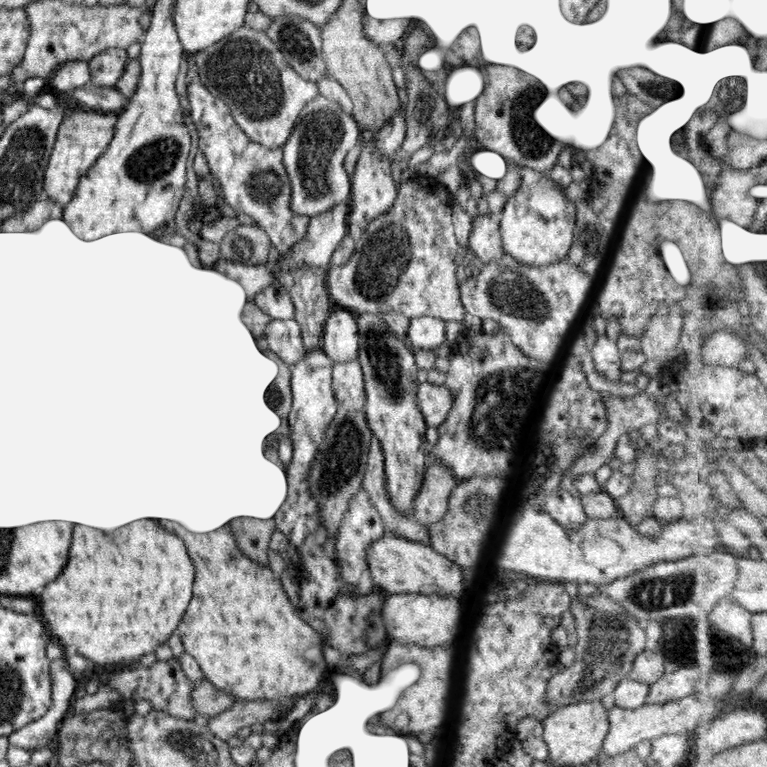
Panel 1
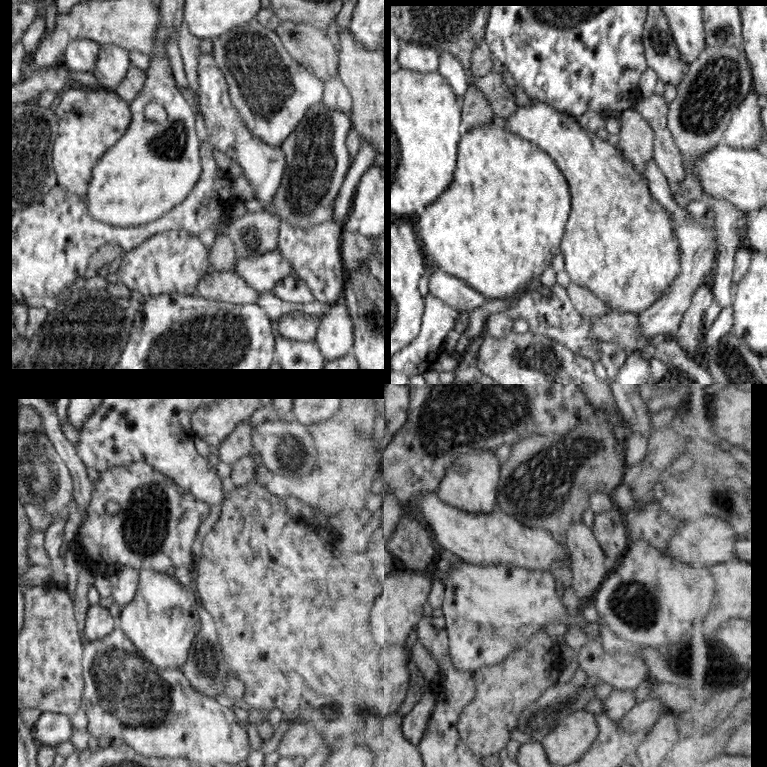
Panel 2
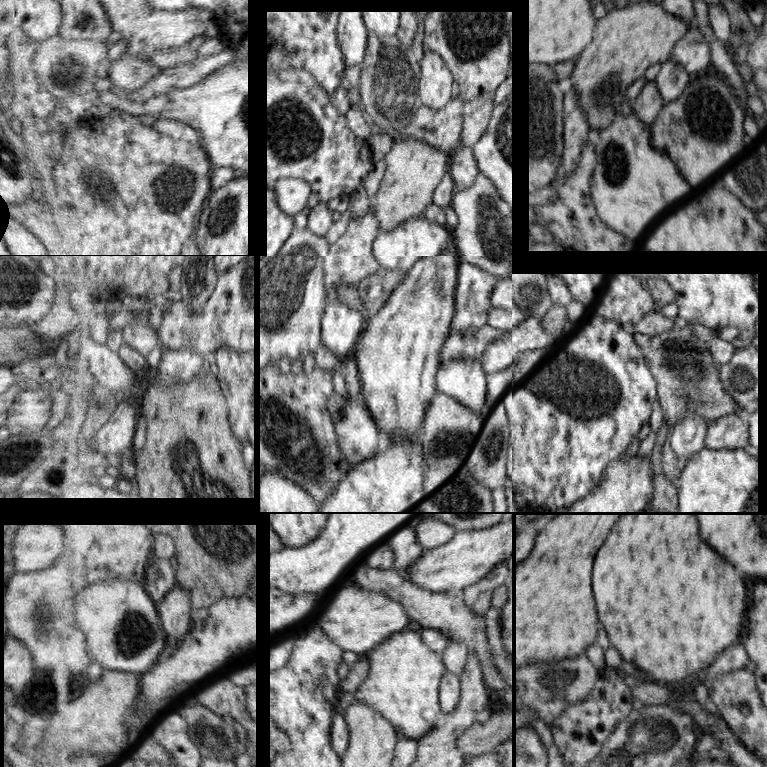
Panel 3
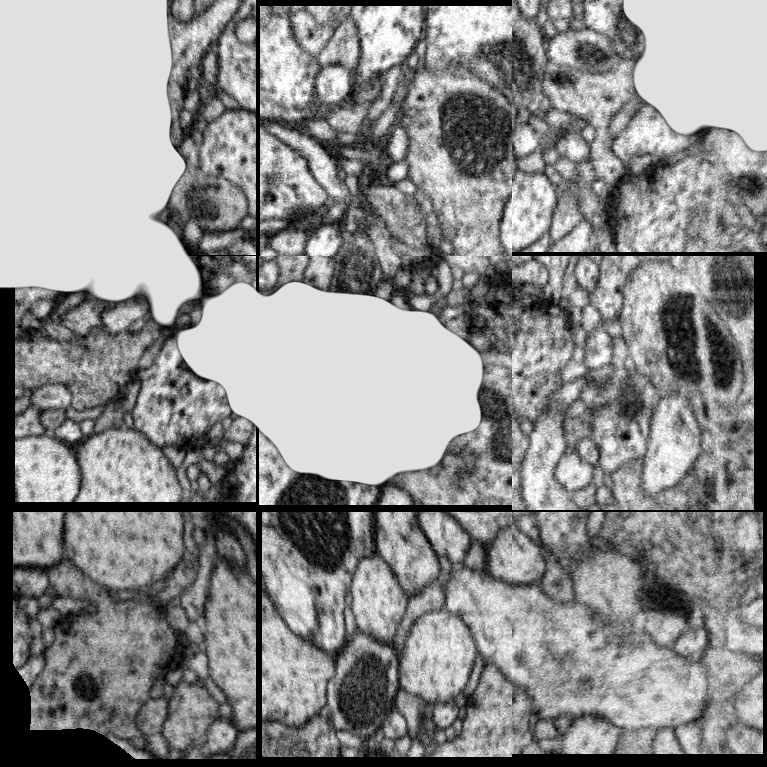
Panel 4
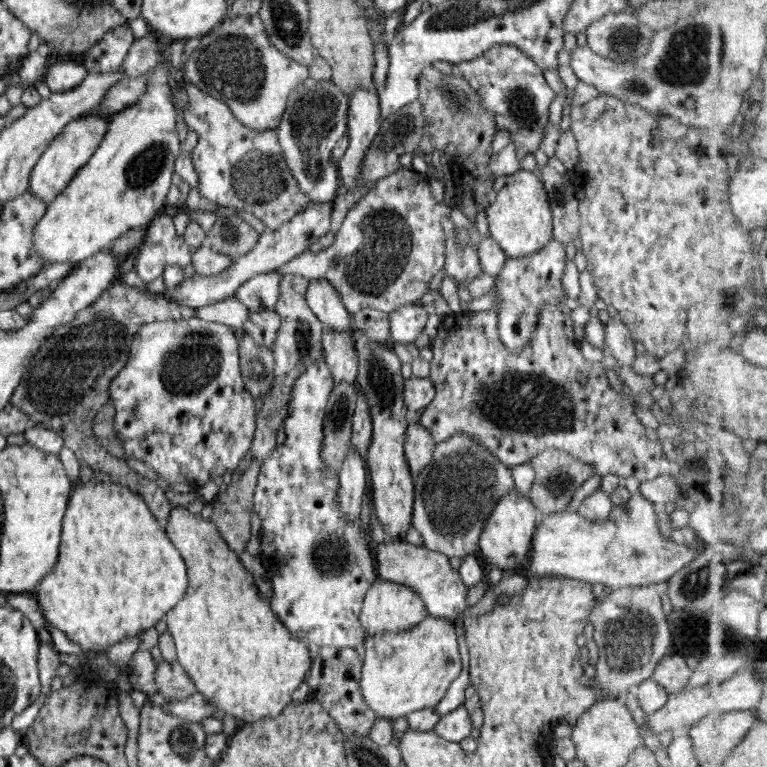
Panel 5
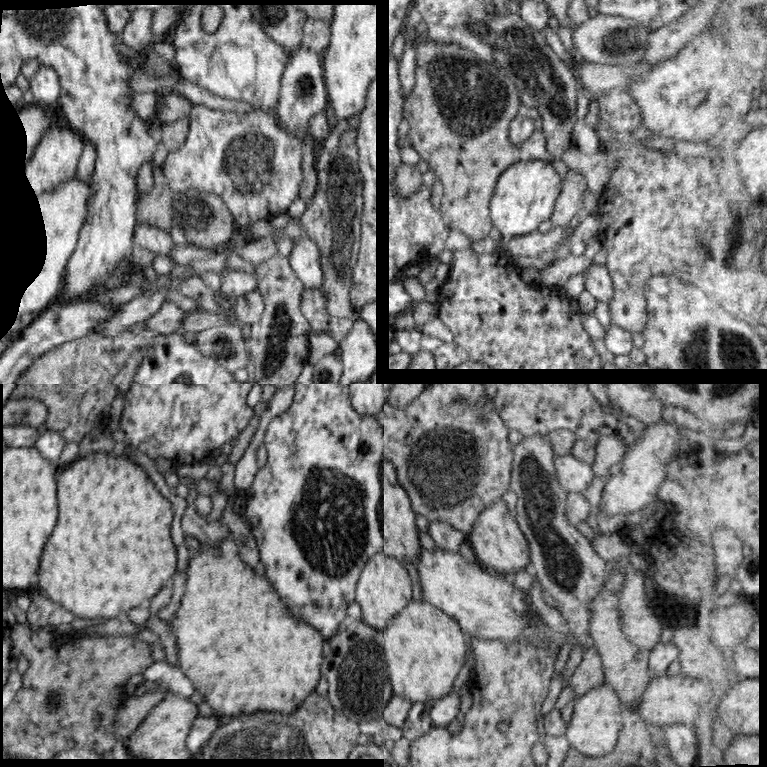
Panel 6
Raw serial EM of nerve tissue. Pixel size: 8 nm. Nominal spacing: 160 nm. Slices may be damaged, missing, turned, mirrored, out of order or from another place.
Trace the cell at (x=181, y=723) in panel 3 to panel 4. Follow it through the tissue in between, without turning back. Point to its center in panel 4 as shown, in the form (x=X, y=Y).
(x=591, y=740)

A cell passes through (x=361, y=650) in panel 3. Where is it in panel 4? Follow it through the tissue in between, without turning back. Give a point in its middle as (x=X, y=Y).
(x=378, y=600)

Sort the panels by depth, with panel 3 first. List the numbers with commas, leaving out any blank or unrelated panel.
3, 2, 1, 5, 6, 4

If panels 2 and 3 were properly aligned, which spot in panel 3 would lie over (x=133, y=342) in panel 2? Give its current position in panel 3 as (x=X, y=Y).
(x=628, y=365)

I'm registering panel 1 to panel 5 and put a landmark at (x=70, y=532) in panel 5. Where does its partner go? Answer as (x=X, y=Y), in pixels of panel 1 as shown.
(x=77, y=534)

